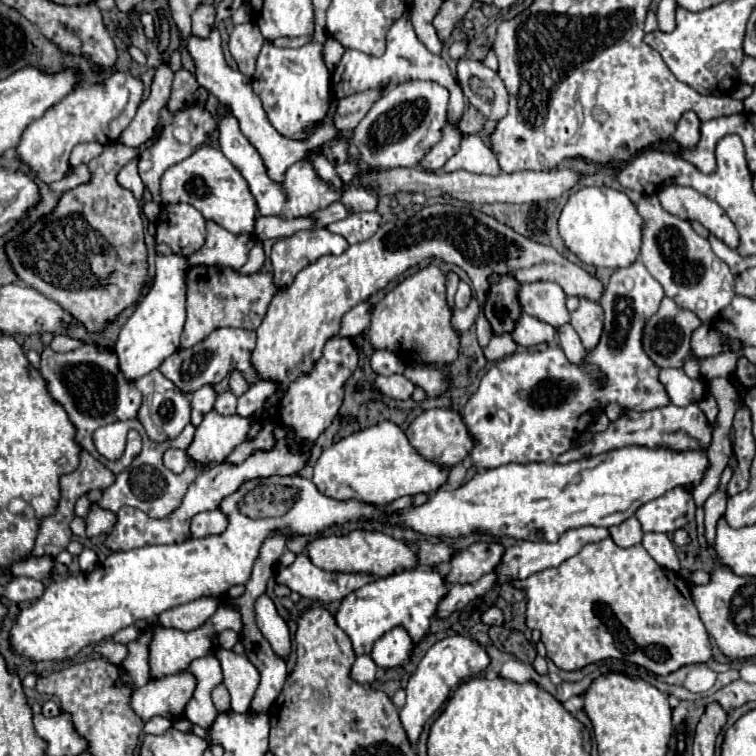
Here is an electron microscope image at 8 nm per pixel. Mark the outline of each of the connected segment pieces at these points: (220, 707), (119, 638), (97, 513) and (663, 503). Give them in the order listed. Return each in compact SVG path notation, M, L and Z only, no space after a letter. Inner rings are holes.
M220 684L220 686L216 686L216 688L214 688L214 692L212 692L212 700L214 700L214 706L216 706L216 710L218 710L218 712L228 710L230 698L228 698L228 690L226 690L226 686L224 686L224 684Z
M128 626L128 628L120 630L118 634L114 634L112 640L114 640L114 642L120 642L120 644L128 644L128 642L136 640L138 636L140 636L140 630L138 630L136 626Z
M96 502L90 506L90 512L86 516L86 536L98 536L98 534L108 534L112 526L116 524L116 514L110 510L100 508Z
M678 486L676 490L668 490L668 494L640 506L636 518L644 532L674 532L694 520L694 510L692 492Z

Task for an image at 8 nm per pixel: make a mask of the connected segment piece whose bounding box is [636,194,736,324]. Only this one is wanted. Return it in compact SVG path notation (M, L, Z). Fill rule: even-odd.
M644 196L638 202L638 214L644 222L644 234L642 234L642 246L640 246L640 258L648 272L662 284L664 294L672 298L680 308L692 310L702 324L712 324L714 318L730 304L734 298L734 276L732 272L714 272L714 252L706 238L700 238L690 222L680 220L668 212L658 202L658 196Z

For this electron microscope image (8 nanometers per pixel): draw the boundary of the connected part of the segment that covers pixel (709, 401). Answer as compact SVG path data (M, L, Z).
M708 394L708 398L704 398L704 402L698 402L698 406L700 406L700 410L706 414L708 422L710 422L710 424L716 424L716 416L718 416L718 404L716 404L714 396L712 396L712 394Z

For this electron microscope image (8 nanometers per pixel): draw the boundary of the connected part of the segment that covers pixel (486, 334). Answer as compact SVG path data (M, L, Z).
M482 314L482 318L478 318L478 320L476 320L476 332L478 332L478 342L480 342L480 346L484 348L484 346L488 344L488 340L492 338L490 324L488 324L488 320L484 318L484 314Z

